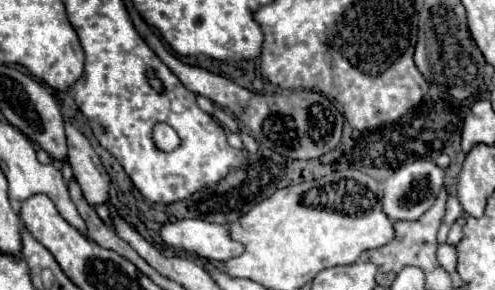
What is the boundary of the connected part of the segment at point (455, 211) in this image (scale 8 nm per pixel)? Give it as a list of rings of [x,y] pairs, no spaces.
[[[449,194],[449,196],[447,196],[447,212],[445,212],[445,216],[443,216],[443,224],[441,224],[439,234],[437,234],[437,240],[439,240],[439,242],[445,242],[445,240],[447,240],[447,232],[449,232],[449,228],[451,228],[451,224],[453,224],[461,214],[463,214],[461,204],[457,202],[457,198],[455,198],[453,194]]]

